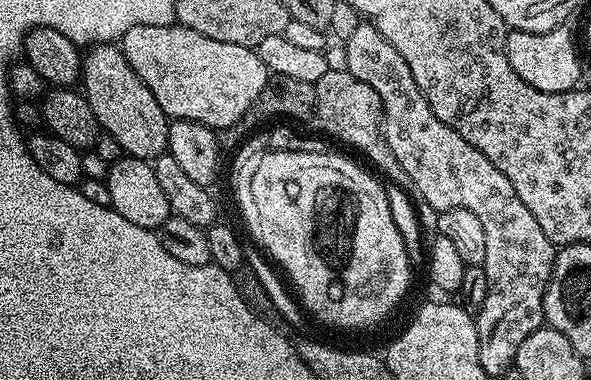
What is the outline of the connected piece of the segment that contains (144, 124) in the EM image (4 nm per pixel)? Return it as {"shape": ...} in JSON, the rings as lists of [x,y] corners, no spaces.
{"shape":[[[116,43],[94,44],[84,53],[81,80],[85,101],[95,110],[101,131],[116,138],[122,153],[140,160],[154,161],[166,155],[169,147],[169,122],[164,110],[155,102],[155,94],[135,74]]]}

